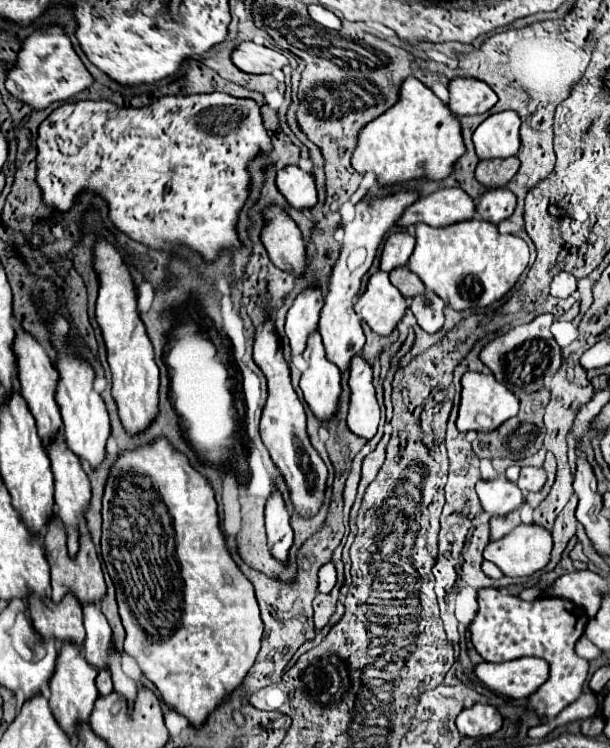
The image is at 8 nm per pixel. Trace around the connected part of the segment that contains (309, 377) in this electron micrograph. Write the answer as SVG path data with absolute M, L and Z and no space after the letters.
M318 332L308 336L308 344L304 350L304 360L308 368L302 372L300 388L304 392L304 400L320 420L330 420L338 410L340 388L340 370L326 358L324 344Z

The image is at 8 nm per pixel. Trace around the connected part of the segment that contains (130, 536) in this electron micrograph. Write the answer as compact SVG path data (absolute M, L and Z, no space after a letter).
M156 438L152 444L142 444L134 450L124 450L116 458L116 462L110 466L110 474L104 484L104 494L102 494L102 558L106 562L112 582L116 586L116 600L120 606L120 618L126 628L126 642L124 642L126 654L130 654L138 662L138 666L142 668L144 676L156 684L158 692L162 694L162 700L170 708L184 714L192 726L200 726L208 718L208 714L222 700L226 700L236 686L240 686L246 672L252 668L252 664L258 656L258 650L260 650L264 624L260 618L260 608L258 608L258 602L254 596L252 582L242 574L242 570L236 566L236 562L232 560L232 556L226 548L226 540L220 530L220 518L218 518L218 506L214 500L214 490L208 484L208 478L204 474L200 474L198 470L194 470L182 452L174 452L174 448L168 444L166 438Z

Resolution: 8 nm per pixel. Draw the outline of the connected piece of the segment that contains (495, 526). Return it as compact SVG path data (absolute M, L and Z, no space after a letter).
M516 508L516 512L510 512L508 516L494 516L490 520L492 526L492 540L502 538L504 534L508 534L510 530L514 530L516 526L520 526L520 508Z

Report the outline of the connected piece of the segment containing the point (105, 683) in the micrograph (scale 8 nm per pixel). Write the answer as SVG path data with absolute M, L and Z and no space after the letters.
M102 668L102 670L98 672L96 686L98 686L100 696L106 696L106 694L112 692L112 676L108 676L108 670L106 670L106 668Z

